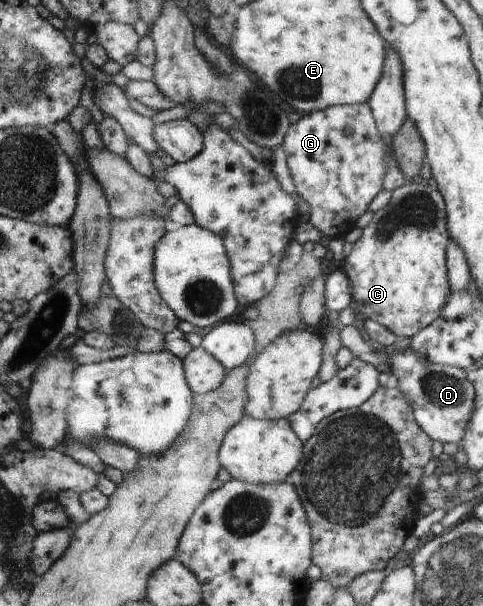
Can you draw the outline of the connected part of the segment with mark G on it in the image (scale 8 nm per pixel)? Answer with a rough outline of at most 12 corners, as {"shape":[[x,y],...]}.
{"shape":[[369,104],[289,124],[282,146],[310,224],[344,239],[382,190]]}

